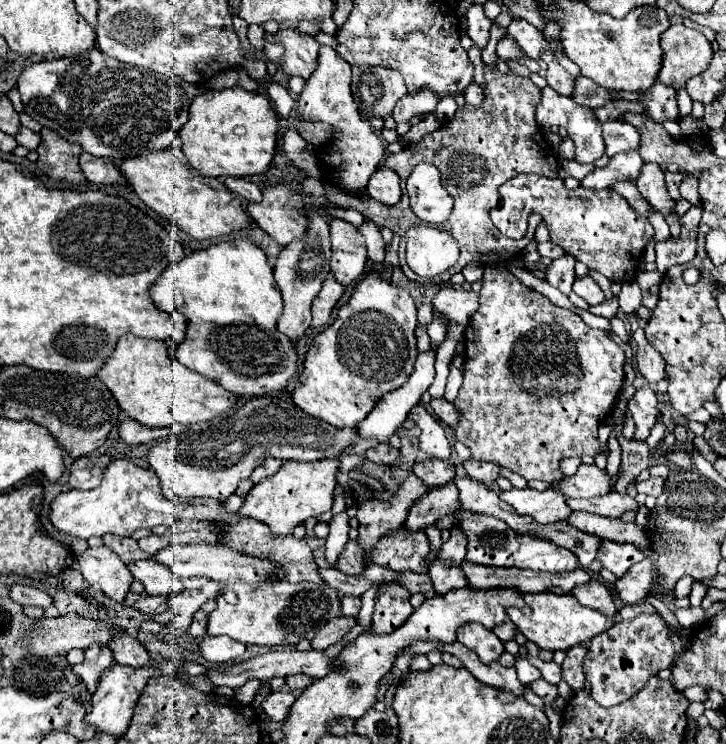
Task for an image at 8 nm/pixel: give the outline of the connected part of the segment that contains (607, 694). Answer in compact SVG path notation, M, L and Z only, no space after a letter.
M658 612L640 614L630 622L616 622L612 628L594 636L584 658L584 676L590 684L590 696L600 706L616 706L638 694L650 676L670 668L676 656L670 626Z

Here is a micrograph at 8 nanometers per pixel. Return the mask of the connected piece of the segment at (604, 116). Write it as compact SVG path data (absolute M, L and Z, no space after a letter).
M622 100L619 102L608 102L608 104L600 106L600 108L596 108L594 114L596 114L596 118L600 122L606 122L608 118L620 118L620 114L626 111L641 114L643 112L643 106L638 101Z

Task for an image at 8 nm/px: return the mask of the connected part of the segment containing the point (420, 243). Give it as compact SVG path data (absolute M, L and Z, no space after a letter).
M414 224L406 236L406 260L420 278L440 276L458 262L460 248L450 232Z

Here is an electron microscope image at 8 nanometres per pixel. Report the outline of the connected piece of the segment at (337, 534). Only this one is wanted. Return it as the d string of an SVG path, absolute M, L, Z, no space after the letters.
M346 510L340 512L340 514L336 514L328 522L328 526L330 526L330 534L326 538L326 558L328 558L330 564L334 564L336 556L340 556L340 552L344 550L344 544L348 542L348 530L350 530L350 526L348 526L348 514L346 514Z

